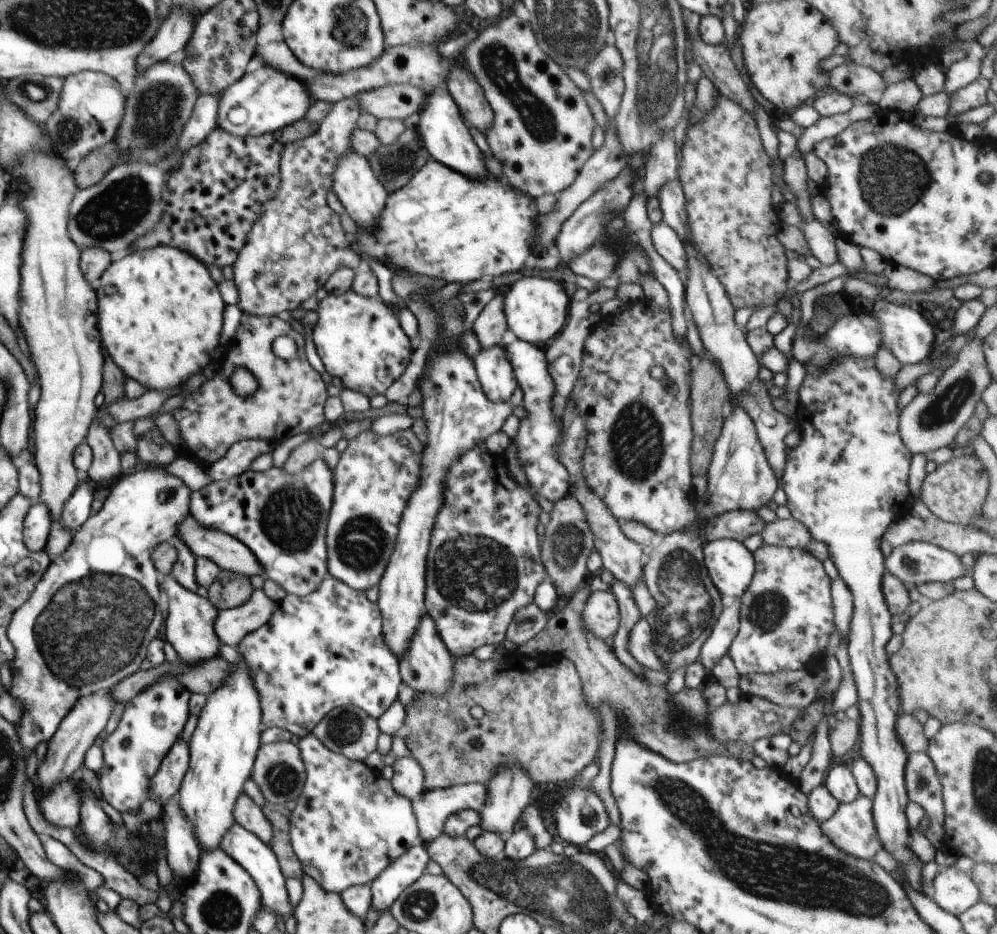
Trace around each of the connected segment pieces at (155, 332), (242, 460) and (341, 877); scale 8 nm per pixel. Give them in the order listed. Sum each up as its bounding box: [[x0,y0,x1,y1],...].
[[95,245,226,391],[206,439,275,481],[289,733,422,894]]

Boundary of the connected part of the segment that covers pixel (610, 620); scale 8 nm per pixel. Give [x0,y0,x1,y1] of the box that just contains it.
[583,590,619,640]

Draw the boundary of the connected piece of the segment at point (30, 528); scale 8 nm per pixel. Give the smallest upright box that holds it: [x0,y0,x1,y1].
[23,502,51,552]

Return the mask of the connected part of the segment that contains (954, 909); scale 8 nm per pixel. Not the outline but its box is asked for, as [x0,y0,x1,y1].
[930,866,981,916]

